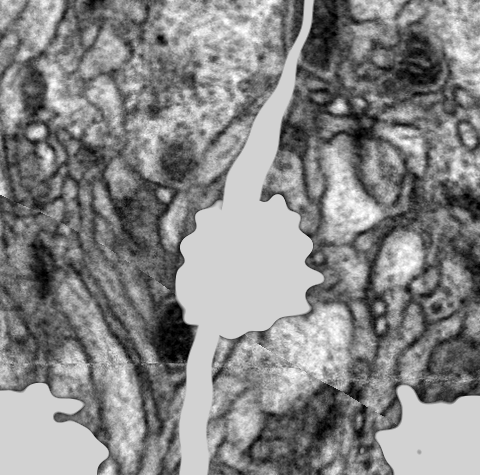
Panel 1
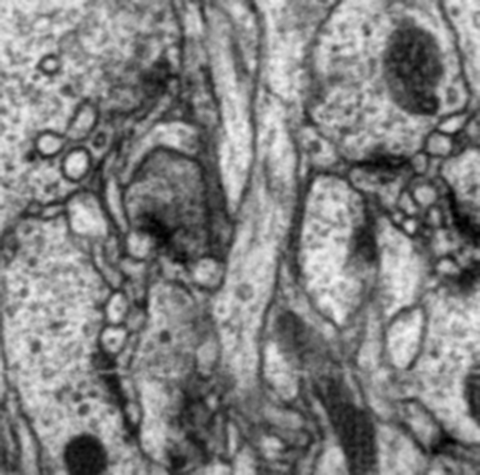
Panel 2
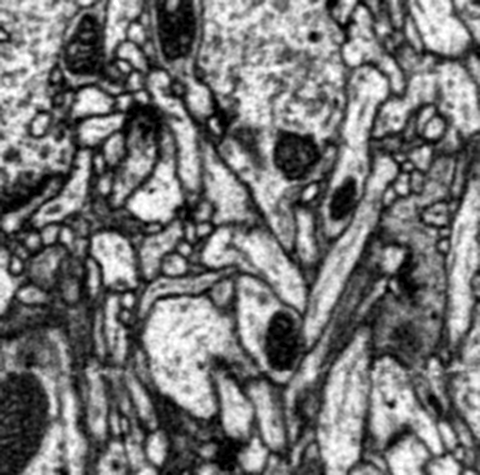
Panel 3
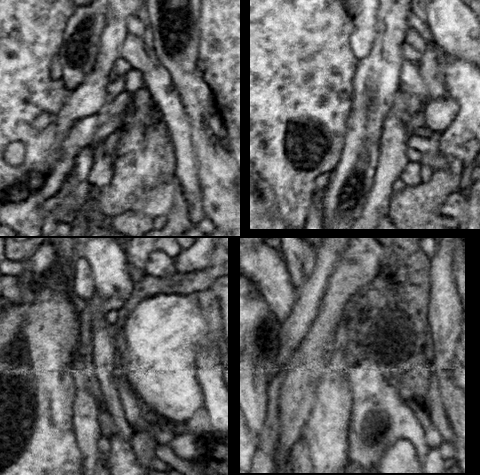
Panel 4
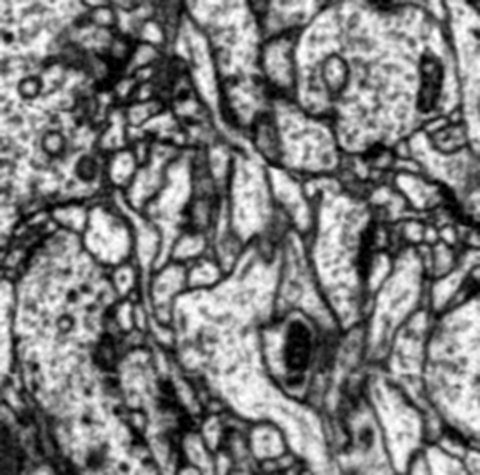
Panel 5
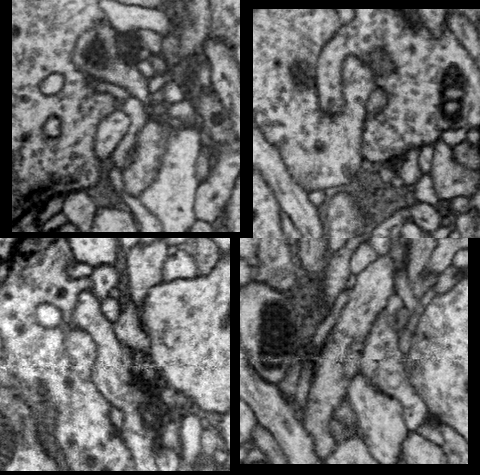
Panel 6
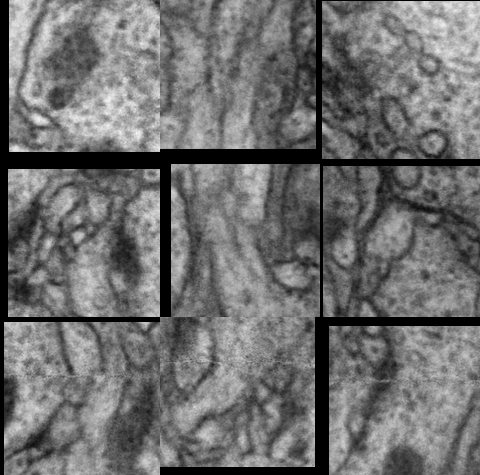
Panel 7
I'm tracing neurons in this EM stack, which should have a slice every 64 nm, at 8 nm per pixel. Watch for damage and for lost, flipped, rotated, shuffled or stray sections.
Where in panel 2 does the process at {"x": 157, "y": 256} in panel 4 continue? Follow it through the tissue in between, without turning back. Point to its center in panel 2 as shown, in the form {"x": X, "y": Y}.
{"x": 208, "y": 273}

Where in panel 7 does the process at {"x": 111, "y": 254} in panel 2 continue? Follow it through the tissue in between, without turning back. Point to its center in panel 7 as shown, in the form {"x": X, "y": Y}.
{"x": 368, "y": 275}

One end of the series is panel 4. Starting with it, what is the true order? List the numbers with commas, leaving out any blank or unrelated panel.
4, 3, 1, 6, 5, 7, 2

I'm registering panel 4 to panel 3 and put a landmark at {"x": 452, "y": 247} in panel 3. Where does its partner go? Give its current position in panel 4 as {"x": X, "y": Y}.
{"x": 437, "y": 245}

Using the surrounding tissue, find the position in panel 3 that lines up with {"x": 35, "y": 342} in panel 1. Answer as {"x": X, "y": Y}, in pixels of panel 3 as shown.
{"x": 423, "y": 350}

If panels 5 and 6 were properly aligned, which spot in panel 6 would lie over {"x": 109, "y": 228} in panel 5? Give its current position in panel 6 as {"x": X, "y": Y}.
{"x": 112, "y": 219}

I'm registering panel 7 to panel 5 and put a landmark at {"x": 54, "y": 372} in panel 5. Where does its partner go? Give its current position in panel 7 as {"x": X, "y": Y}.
{"x": 443, "y": 378}

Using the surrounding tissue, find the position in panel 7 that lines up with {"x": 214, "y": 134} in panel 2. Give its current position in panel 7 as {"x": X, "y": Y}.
{"x": 261, "y": 124}

